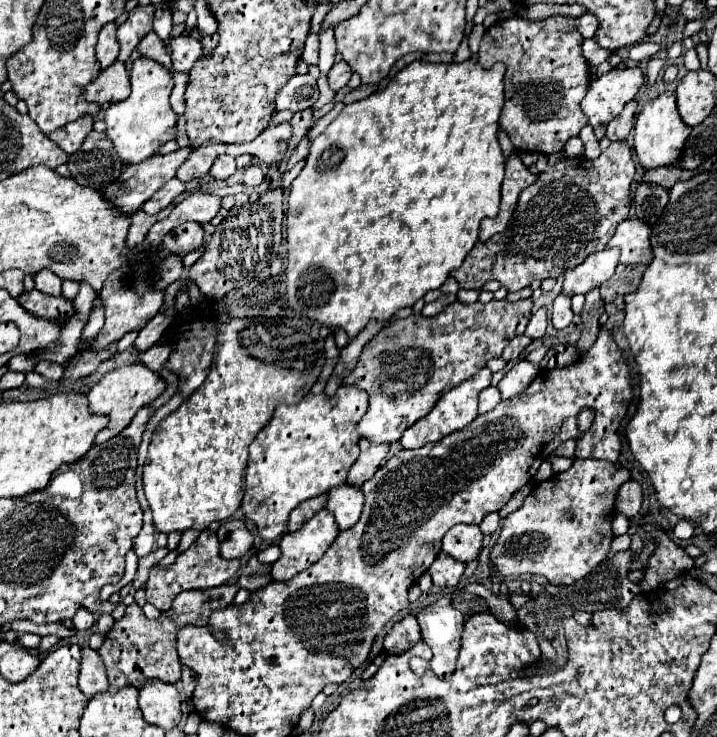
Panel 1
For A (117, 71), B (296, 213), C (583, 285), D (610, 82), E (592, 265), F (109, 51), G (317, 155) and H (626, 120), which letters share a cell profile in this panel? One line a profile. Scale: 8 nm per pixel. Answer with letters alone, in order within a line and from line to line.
A
B G
C E
D
F
H

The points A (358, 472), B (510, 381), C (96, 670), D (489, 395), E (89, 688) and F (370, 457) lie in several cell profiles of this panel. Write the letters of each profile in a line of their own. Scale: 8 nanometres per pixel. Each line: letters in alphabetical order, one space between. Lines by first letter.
A F
B
C E
D

